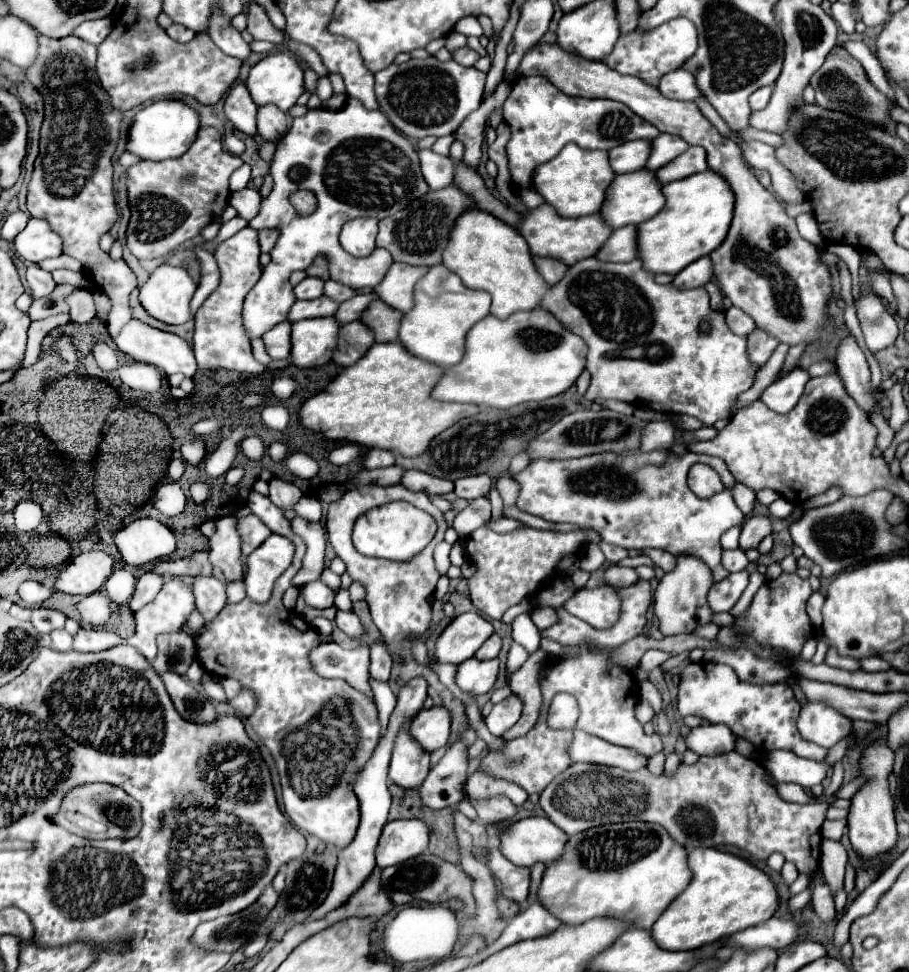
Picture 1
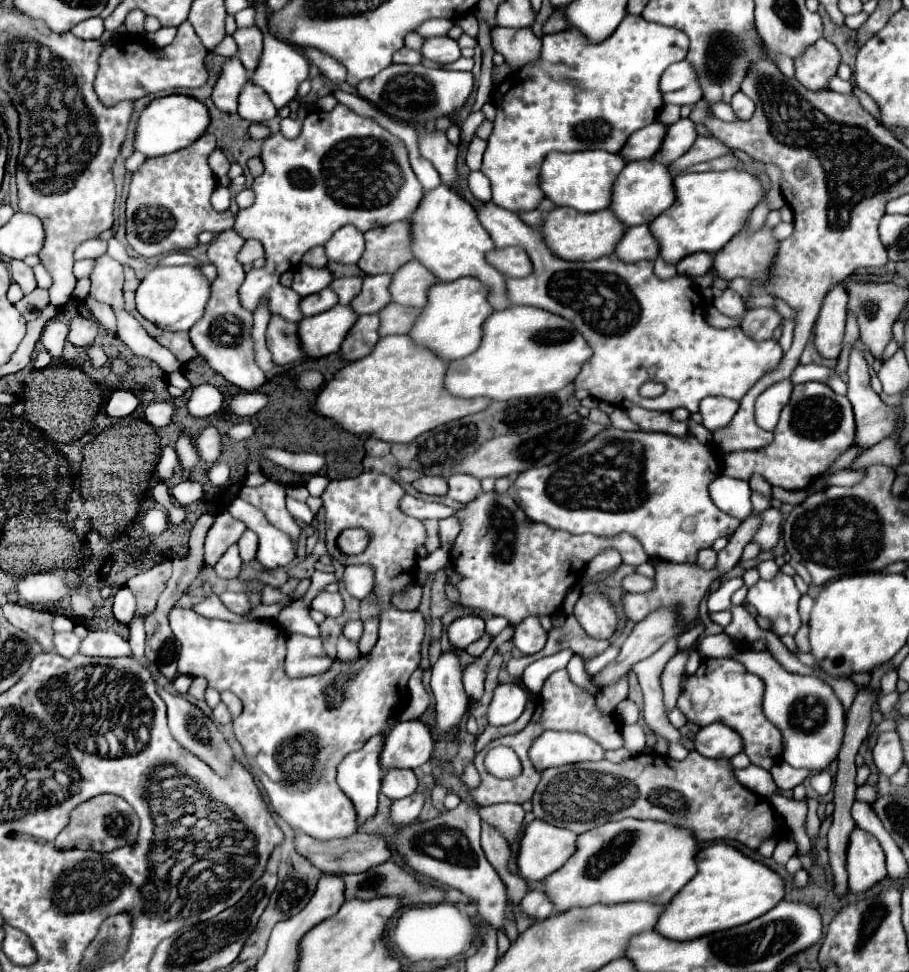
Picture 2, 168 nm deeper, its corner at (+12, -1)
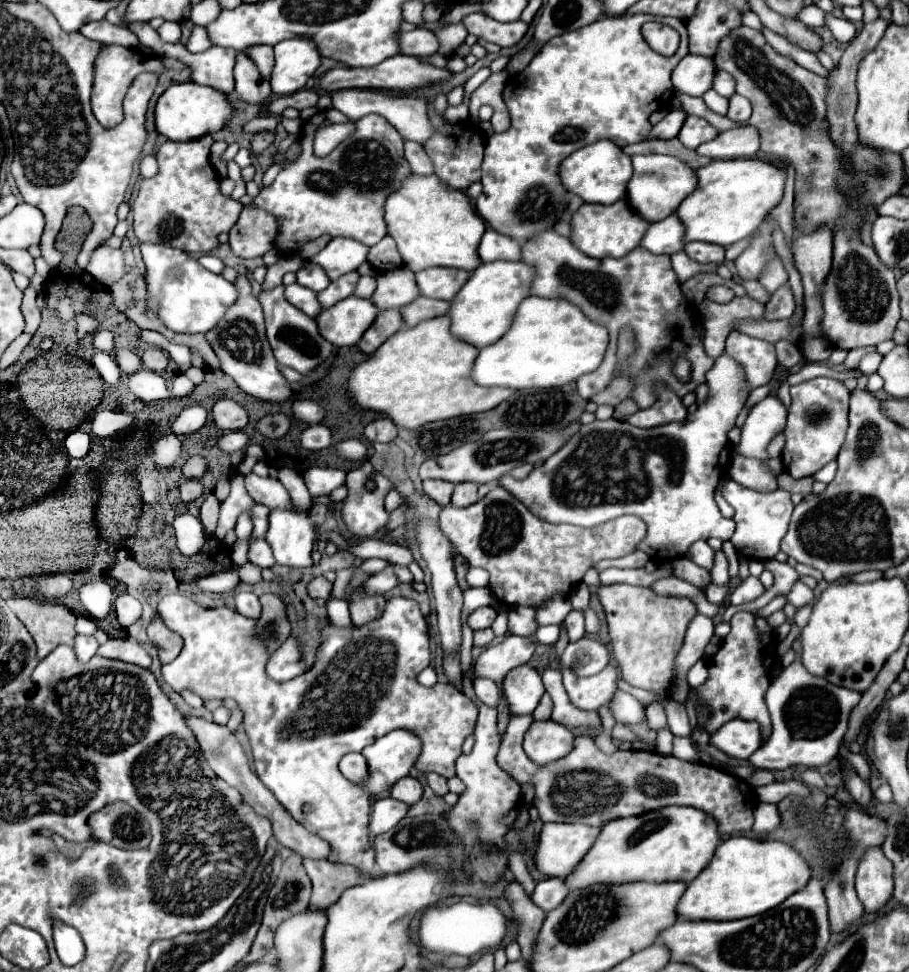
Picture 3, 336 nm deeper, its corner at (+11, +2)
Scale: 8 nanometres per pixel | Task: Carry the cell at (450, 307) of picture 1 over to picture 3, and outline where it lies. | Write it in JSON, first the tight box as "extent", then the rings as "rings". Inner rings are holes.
{"extent":[447,261,533,349],"rings":[[[493,261],[479,265],[449,303],[447,315],[451,319],[451,335],[475,349],[495,343],[509,329],[509,319],[513,319],[517,305],[529,295],[531,279],[533,269],[523,261]]]}

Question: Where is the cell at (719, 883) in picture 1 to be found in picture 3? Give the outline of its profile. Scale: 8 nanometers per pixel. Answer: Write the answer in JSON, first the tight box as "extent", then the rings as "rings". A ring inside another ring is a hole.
{"extent":[677,837,811,921],"rings":[[[731,837],[719,843],[709,865],[687,885],[677,917],[687,921],[733,921],[765,913],[789,895],[807,885],[811,877],[807,861],[781,841],[755,841],[749,837]]]}

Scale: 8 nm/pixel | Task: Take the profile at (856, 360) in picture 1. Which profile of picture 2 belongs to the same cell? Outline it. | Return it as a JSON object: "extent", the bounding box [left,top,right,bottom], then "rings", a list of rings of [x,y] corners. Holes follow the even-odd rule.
{"extent":[814,282,848,358],"rings":[[[842,282],[834,284],[820,306],[820,314],[814,324],[814,344],[822,358],[838,358],[840,344],[846,326],[846,302],[848,294]]]}

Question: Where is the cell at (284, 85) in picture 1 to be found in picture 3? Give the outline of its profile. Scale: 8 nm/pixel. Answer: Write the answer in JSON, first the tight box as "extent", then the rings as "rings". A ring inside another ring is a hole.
{"extent":[271,39,321,95],"rings":[[[285,39],[275,45],[271,89],[275,95],[291,95],[305,87],[321,63],[317,47],[309,39]]]}

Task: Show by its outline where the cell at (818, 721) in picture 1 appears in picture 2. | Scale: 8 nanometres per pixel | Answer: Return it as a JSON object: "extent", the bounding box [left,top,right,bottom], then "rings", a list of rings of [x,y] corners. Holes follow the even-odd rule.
{"extent":[736,650,844,772],"rings":[[[744,650],[738,652],[736,658],[746,666],[748,672],[758,674],[766,684],[762,710],[764,716],[782,732],[782,762],[794,768],[806,768],[810,772],[828,768],[828,764],[836,760],[844,736],[844,708],[832,686],[818,676],[786,672],[768,650]]]}

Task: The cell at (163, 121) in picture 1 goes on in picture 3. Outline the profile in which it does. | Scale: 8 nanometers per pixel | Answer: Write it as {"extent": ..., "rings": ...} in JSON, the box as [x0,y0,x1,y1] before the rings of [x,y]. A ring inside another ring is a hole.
{"extent":[155,83,233,141],"rings":[[[175,83],[159,97],[155,105],[155,129],[171,141],[191,141],[219,131],[231,119],[231,113],[233,107],[221,91],[197,83]]]}

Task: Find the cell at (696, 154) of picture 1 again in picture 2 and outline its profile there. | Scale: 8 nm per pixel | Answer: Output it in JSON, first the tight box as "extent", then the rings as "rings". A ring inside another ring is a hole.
{"extent":[668,136,734,176],"rings":[[[698,136],[698,140],[694,142],[692,150],[688,150],[688,154],[684,154],[682,158],[674,160],[668,170],[672,176],[676,176],[678,172],[694,166],[694,164],[700,164],[700,162],[708,162],[708,160],[714,160],[714,158],[720,158],[724,154],[732,154],[734,150],[724,146],[720,140],[712,138],[712,136]]]}

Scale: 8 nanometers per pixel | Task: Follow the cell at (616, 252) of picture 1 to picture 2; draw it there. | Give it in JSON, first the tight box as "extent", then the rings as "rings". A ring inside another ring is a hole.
{"extent":[616,226,660,262],"rings":[[[632,226],[616,246],[616,254],[624,262],[656,260],[660,254],[660,244],[648,226]]]}

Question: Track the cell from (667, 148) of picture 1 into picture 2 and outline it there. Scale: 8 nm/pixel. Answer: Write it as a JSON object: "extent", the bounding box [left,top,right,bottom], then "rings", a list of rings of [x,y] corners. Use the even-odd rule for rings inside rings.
{"extent":[654,118,698,164],"rings":[[[680,118],[676,124],[668,128],[668,134],[660,146],[662,156],[656,156],[654,160],[664,162],[664,164],[678,160],[680,154],[686,154],[690,150],[696,138],[698,138],[696,124],[690,118]]]}

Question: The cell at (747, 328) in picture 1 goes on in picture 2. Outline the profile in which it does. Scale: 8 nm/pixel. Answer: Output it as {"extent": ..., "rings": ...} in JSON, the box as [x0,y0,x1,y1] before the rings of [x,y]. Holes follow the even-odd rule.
{"extent":[714,288,746,318],"rings":[[[726,288],[726,290],[722,292],[722,296],[714,298],[714,306],[716,306],[722,314],[728,314],[730,318],[740,318],[740,316],[744,316],[744,312],[746,312],[746,306],[744,306],[742,298],[740,298],[734,290],[730,290],[730,288]]]}

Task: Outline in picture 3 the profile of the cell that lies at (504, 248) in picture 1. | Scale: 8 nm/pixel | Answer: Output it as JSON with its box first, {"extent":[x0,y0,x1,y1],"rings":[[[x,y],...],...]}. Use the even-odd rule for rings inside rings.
{"extent":[385,175,487,273],"rings":[[[409,175],[401,189],[389,195],[385,203],[385,221],[405,265],[413,273],[433,265],[475,271],[483,263],[477,255],[477,247],[481,243],[481,235],[487,231],[485,221],[477,215],[463,191],[445,187],[437,175]]]}

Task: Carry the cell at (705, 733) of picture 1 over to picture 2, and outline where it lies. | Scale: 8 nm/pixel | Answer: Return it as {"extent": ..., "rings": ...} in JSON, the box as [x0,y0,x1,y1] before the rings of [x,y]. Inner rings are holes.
{"extent":[696,724,744,758],"rings":[[[726,724],[704,726],[696,734],[696,750],[706,758],[732,758],[744,750],[742,736]]]}

